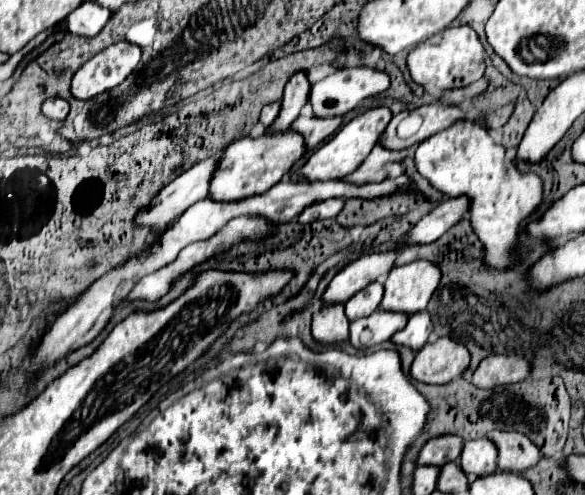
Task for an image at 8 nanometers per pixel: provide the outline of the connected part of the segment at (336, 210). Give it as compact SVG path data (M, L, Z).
M331 199L331 201L323 201L319 205L311 205L311 209L305 209L299 215L299 223L313 223L319 219L335 219L341 213L343 205L345 205L343 199Z

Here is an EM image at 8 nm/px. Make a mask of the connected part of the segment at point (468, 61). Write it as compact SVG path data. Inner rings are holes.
M459 25L459 27L447 27L441 33L433 35L431 39L419 43L407 57L407 67L411 73L411 79L419 85L433 83L441 91L467 87L473 81L481 79L485 73L485 61L483 61L483 45L479 43L477 33L471 27Z

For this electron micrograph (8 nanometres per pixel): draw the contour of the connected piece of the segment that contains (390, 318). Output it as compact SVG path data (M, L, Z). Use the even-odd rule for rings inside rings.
M377 309L369 317L355 319L349 325L349 341L357 349L367 349L377 343L391 339L397 331L401 331L409 321L407 313L393 313ZM363 331L371 331L369 339L363 339Z

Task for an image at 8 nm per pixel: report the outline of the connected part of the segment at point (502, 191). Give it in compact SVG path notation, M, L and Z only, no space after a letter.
M457 121L457 125L451 125L449 129L425 139L415 153L415 167L443 195L449 195L449 197L465 195L469 199L471 227L485 249L483 263L489 269L509 271L521 261L523 245L519 243L519 225L521 221L529 219L529 215L533 215L533 211L537 211L539 205L543 203L543 181L533 171L527 171L527 173L519 171L517 165L511 159L507 159L505 147L495 145L489 131L483 125L475 121Z

